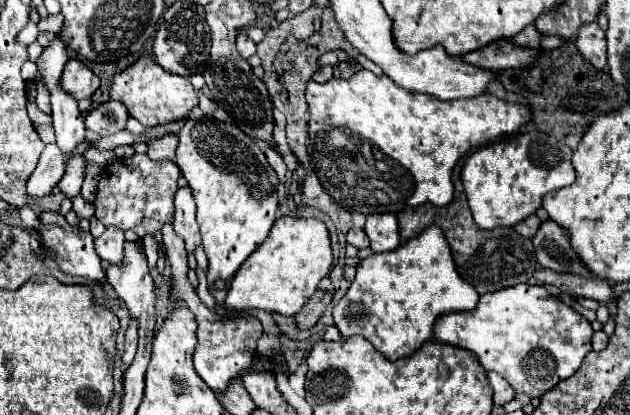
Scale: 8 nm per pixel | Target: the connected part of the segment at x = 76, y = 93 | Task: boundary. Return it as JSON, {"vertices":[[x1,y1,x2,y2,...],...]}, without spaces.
{"vertices":[[72,58,62,72,62,88,76,100,90,98,100,88,100,78,82,60]]}

